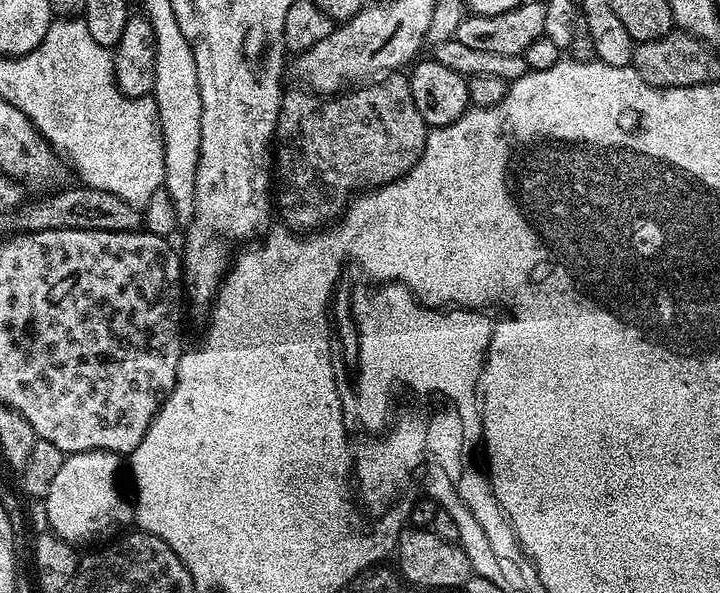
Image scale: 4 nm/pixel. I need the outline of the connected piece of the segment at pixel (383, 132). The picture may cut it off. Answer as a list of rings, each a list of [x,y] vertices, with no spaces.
[[[392,70],[371,82],[361,83],[351,90],[345,90],[339,94],[324,95],[319,92],[305,90],[303,87],[292,88],[283,93],[280,98],[280,117],[276,123],[276,134],[274,137],[274,176],[281,180],[280,189],[275,189],[274,204],[280,207],[280,216],[285,225],[292,230],[319,230],[329,222],[335,221],[343,213],[353,194],[363,193],[388,184],[391,180],[397,180],[400,176],[405,176],[409,170],[416,165],[418,158],[424,152],[424,147],[428,141],[430,125],[418,114],[418,106],[414,106],[414,94],[412,93],[411,79],[403,71]]]

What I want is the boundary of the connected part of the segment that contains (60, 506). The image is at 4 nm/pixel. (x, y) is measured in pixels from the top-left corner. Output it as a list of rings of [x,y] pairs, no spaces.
[[[73,452],[65,455],[62,470],[58,470],[50,490],[42,498],[42,504],[48,511],[47,527],[53,536],[61,536],[67,544],[81,546],[92,544],[95,540],[107,541],[123,533],[129,527],[128,523],[133,523],[133,505],[116,485],[120,460],[121,457],[114,452]]]

